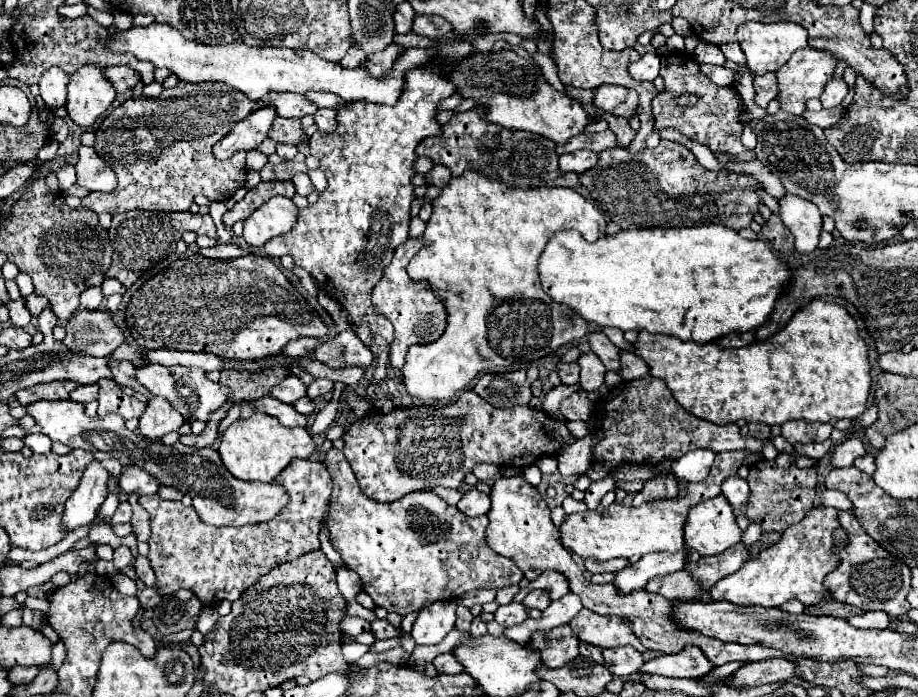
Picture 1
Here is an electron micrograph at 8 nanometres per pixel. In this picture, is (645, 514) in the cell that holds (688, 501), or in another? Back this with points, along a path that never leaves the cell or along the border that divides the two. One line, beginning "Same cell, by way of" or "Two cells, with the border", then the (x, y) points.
Same cell, by way of (675, 507)

